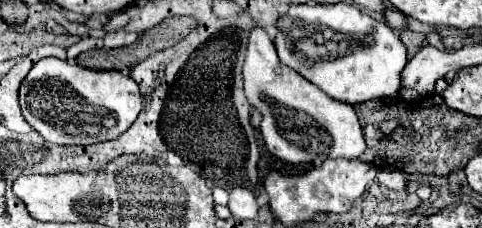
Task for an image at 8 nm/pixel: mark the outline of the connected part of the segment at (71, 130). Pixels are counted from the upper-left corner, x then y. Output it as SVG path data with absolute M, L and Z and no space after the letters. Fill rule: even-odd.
M59 58L39 60L23 78L19 102L25 120L51 144L99 144L121 136L141 112L137 82L119 70L91 70Z

